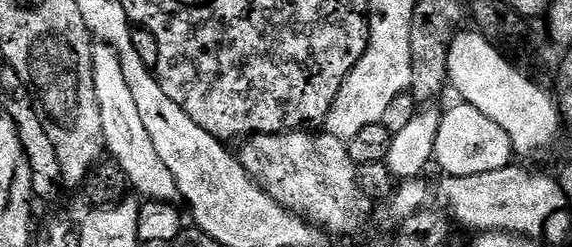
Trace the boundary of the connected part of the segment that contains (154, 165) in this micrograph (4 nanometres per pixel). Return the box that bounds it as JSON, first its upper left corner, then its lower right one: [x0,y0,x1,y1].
[93,43,179,203]

